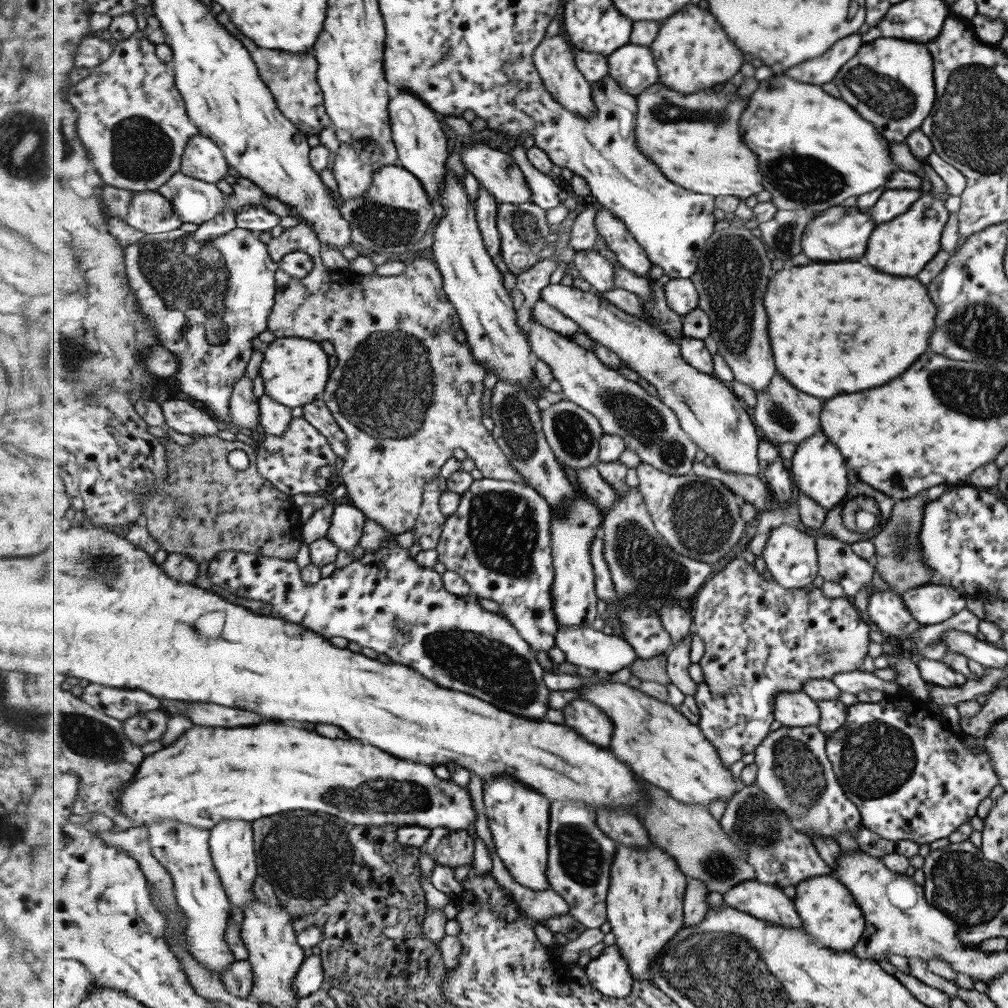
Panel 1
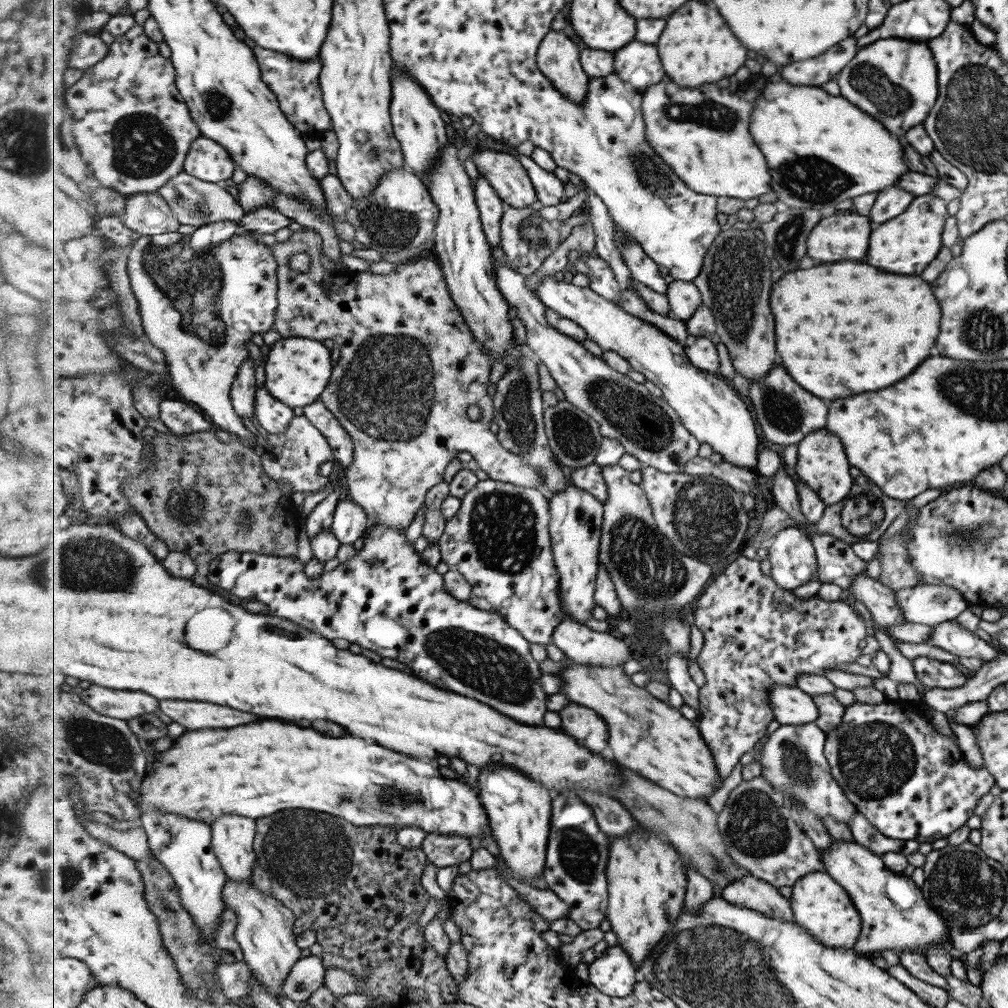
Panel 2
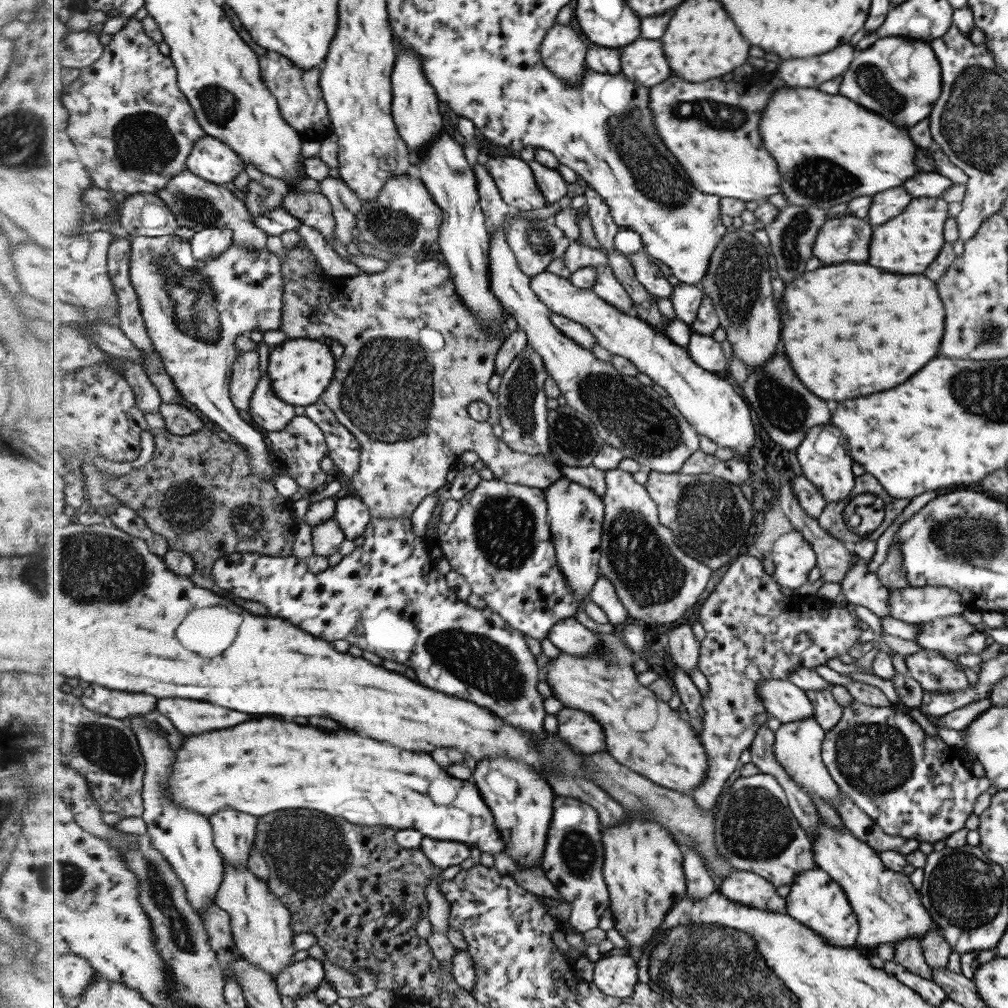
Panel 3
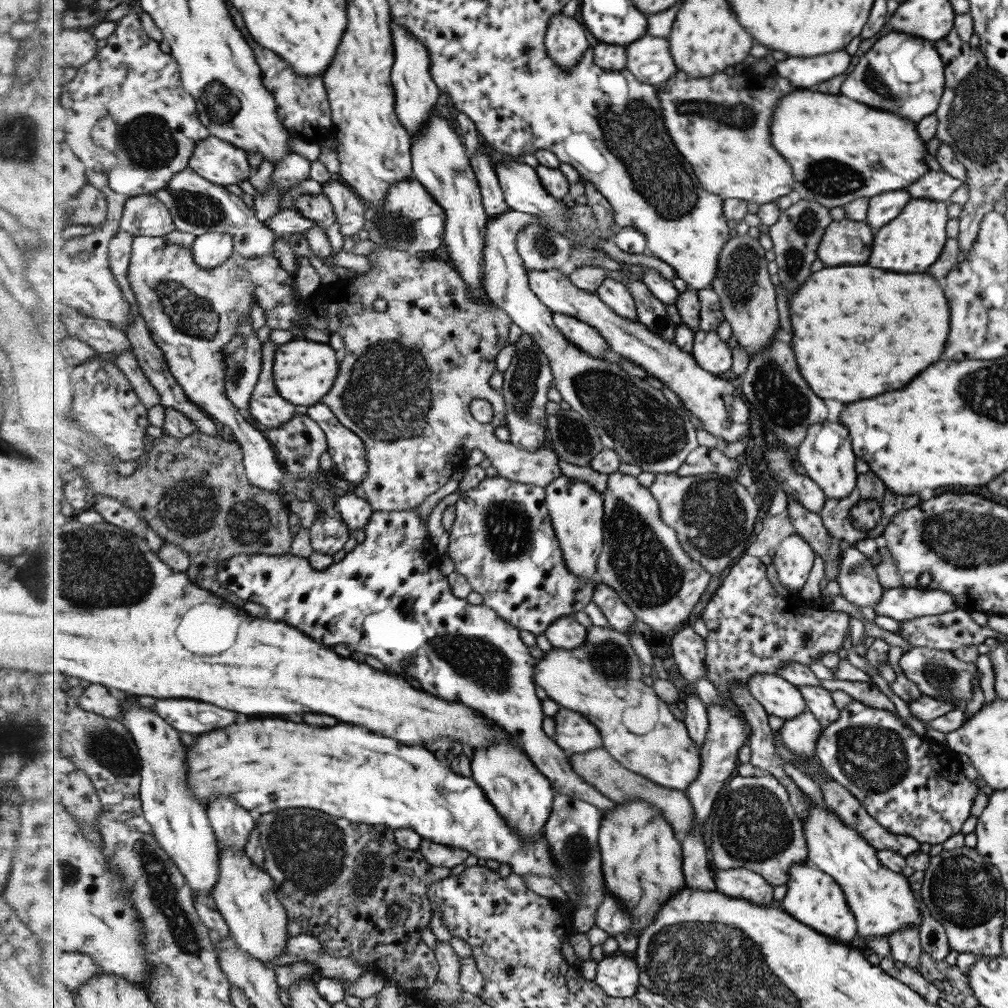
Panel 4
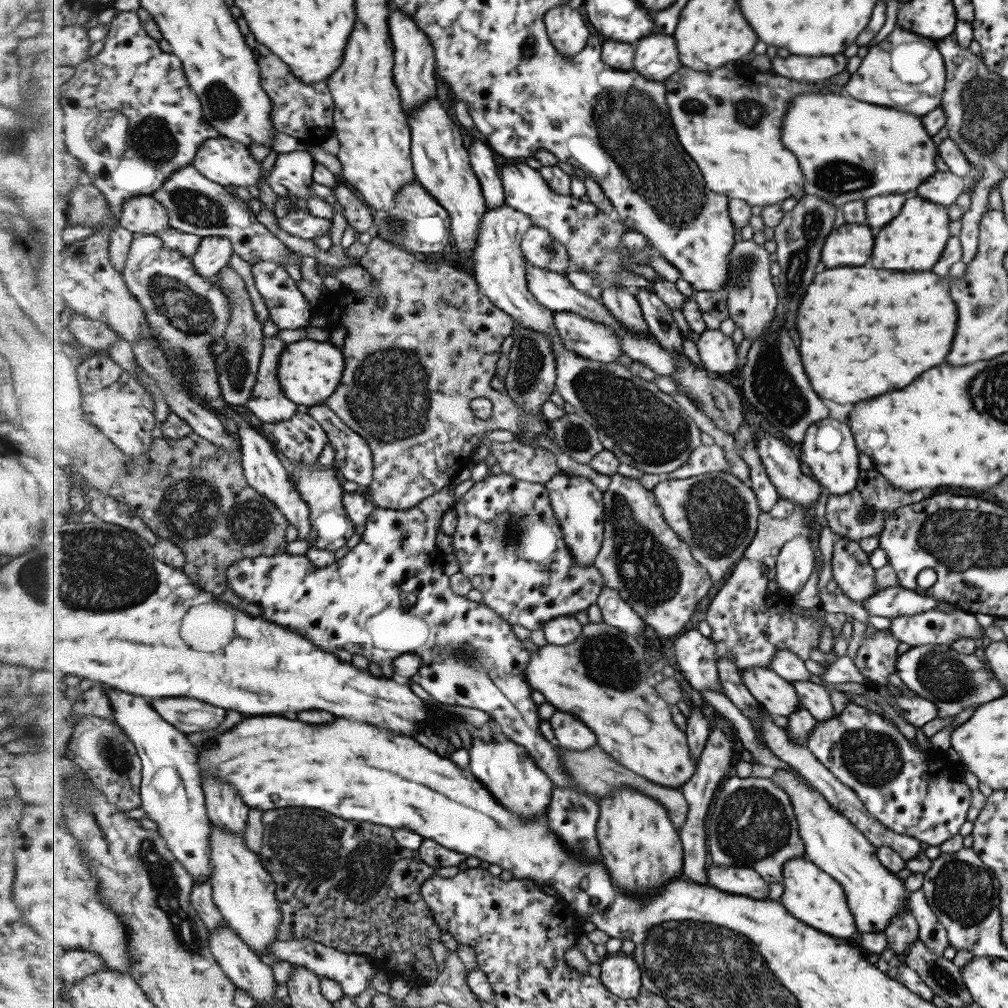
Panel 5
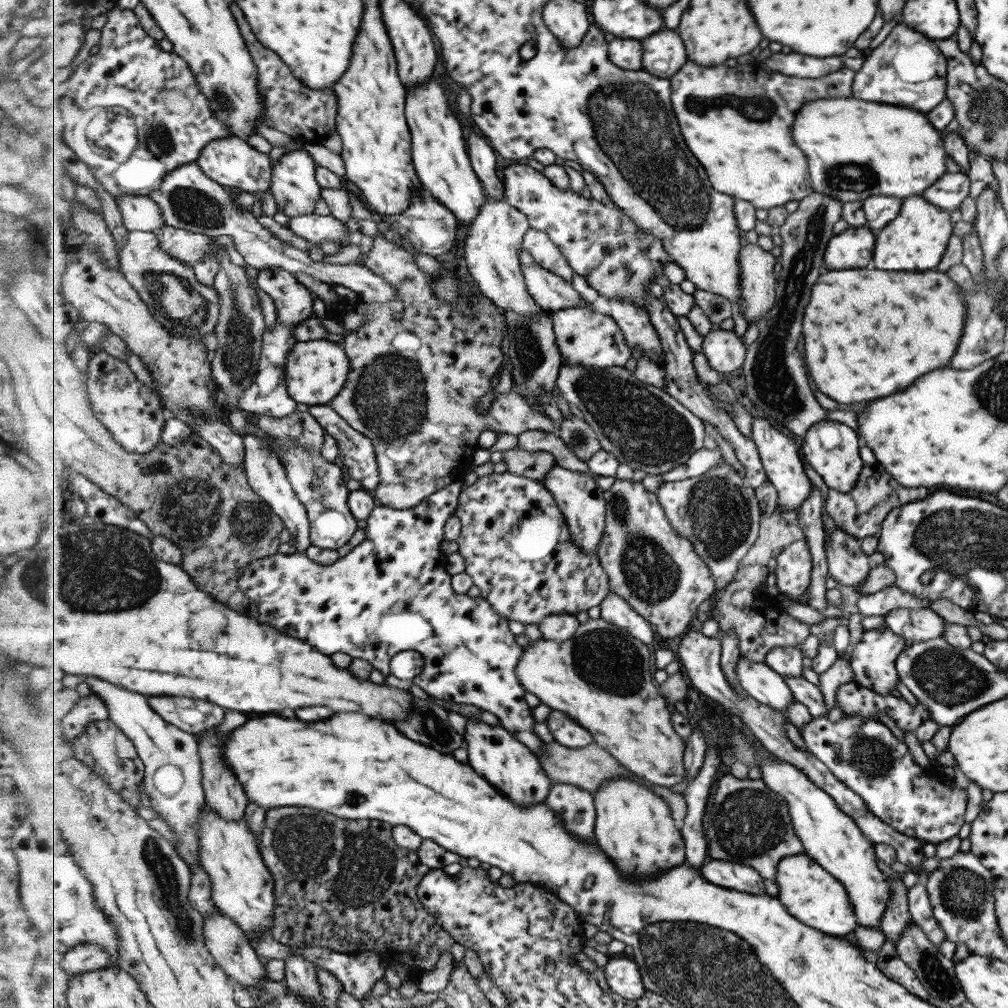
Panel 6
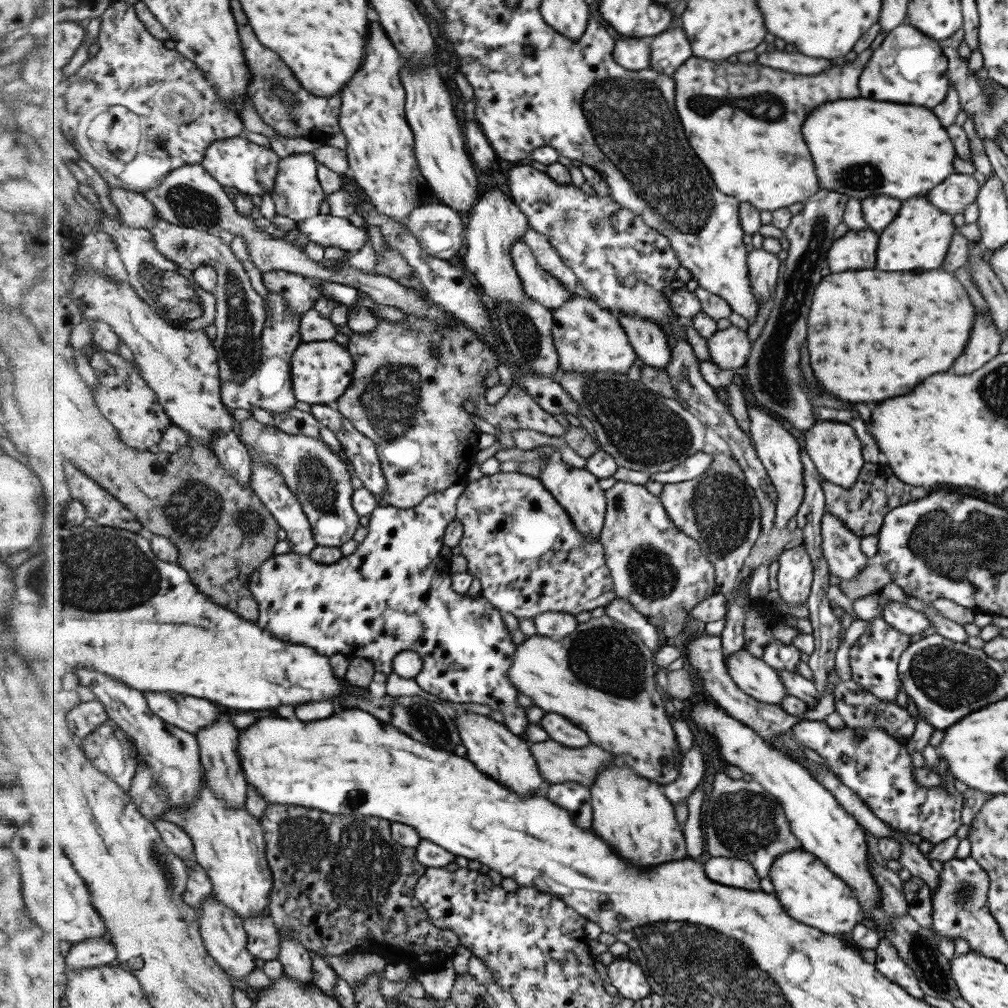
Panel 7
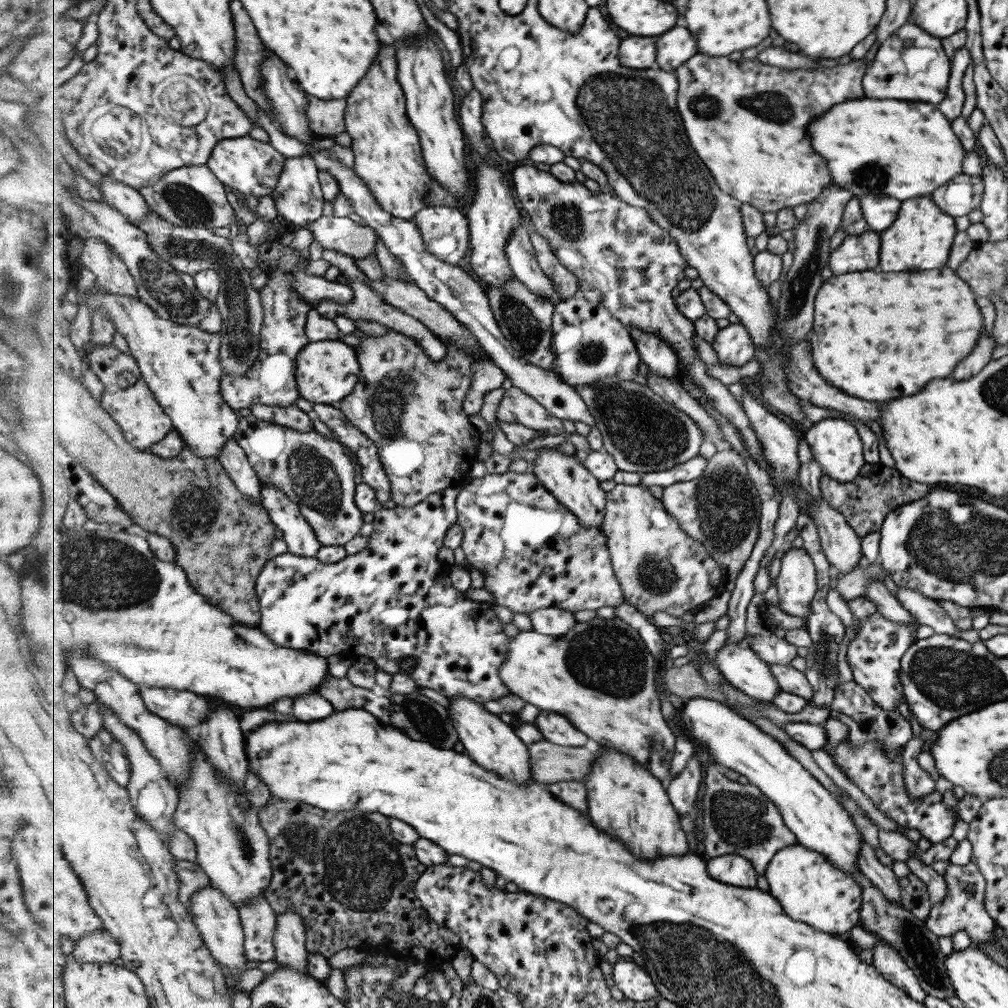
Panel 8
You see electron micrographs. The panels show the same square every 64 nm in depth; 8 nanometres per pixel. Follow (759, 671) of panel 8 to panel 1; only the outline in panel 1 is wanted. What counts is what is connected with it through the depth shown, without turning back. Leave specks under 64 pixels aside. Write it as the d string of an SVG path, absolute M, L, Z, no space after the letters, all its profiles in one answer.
M804 690L780 692L774 707L776 720L785 726L813 726L820 719L816 701Z

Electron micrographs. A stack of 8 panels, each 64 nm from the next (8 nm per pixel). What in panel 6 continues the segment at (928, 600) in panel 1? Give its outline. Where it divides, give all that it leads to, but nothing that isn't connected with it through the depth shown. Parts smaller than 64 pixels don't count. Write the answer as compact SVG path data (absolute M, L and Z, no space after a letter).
M893 584L879 589L877 592L857 596L855 606L861 617L865 617L885 616L897 609L919 609L927 607L929 603L919 600L914 594L906 593Z

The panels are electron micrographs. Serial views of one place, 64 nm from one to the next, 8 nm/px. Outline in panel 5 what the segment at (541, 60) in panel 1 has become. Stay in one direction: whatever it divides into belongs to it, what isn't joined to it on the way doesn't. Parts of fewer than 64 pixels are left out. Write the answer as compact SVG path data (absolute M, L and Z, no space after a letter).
M567 4L556 6L546 14L546 27L552 45L562 56L582 52L593 33L583 8L573 9Z

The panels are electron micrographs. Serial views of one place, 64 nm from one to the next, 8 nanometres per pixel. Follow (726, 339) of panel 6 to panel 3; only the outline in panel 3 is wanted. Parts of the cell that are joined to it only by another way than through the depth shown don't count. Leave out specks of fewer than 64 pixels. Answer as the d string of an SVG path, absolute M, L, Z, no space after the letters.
M692 333L688 351L695 363L704 370L717 373L726 370L727 360L723 354L721 343L717 342L711 335Z

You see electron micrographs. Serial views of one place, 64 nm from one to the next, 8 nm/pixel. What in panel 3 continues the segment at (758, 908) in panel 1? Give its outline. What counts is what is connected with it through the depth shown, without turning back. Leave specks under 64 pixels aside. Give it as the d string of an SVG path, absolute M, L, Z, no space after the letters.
M735 870L719 882L719 893L735 902L761 910L788 914L787 899L777 894L777 888L759 874Z

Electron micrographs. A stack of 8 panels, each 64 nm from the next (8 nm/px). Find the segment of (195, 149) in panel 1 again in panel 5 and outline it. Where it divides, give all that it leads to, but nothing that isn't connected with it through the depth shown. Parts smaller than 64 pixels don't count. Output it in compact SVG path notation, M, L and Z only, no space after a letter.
M215 137L206 140L203 146L199 147L198 156L192 164L201 174L210 178L213 182L226 186L228 189L235 186L258 186L261 181L267 181L267 175L262 170L263 159L259 160L253 156L250 147L241 144L236 140L227 137Z

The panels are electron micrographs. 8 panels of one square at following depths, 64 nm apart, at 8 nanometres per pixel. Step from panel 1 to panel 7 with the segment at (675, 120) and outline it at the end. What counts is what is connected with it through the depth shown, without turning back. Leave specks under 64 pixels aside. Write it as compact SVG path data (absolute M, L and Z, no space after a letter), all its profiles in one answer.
M871 49L846 65L833 64L819 74L795 74L765 66L758 61L731 63L691 57L672 76L677 90L677 110L685 124L691 146L703 158L705 166L712 174L717 188L725 194L738 198L740 202L750 202L759 210L779 210L779 208L804 203L813 193L817 193L817 178L813 174L814 161L801 134L801 126L811 112L811 108L833 102L833 100L854 99L858 96L858 76L870 57Z

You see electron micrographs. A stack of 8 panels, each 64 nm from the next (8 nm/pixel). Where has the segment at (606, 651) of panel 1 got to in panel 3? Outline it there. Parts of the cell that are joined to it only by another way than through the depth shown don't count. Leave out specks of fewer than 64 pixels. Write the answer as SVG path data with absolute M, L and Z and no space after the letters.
M575 617L560 620L551 629L548 639L560 651L575 656L588 656L600 650L602 640Z

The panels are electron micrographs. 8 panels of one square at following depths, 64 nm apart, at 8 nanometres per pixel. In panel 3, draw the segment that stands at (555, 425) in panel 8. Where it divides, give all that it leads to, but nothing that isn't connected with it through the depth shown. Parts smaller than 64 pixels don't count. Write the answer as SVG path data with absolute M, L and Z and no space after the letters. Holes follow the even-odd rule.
M295 245L286 249L286 259L282 260L282 273L284 278L284 309L283 326L281 331L289 339L309 338L310 340L322 341L323 337L329 340L338 341L343 347L344 352L338 360L338 369L334 380L331 381L329 390L322 396L322 402L327 404L337 415L339 422L344 424L356 437L361 449L361 470L350 479L350 484L356 490L360 498L368 507L371 516L375 518L405 518L416 517L420 504L427 496L434 494L445 482L447 482L447 472L451 466L460 462L463 452L473 450L476 452L485 467L493 473L493 478L509 482L540 488L547 490L554 482L564 476L562 465L557 462L556 456L550 452L547 456L531 457L526 453L513 450L503 442L501 438L495 436L493 426L500 424L499 396L489 390L489 380L495 374L495 358L497 352L501 350L503 342L509 337L503 333L489 333L489 328L483 327L479 323L474 312L462 301L455 290L454 278L449 270L448 264L437 260L426 260L417 262L411 255L400 254L399 258L389 261L385 272L365 273L360 272L356 277L330 277L317 274L317 258L306 245ZM472 401L482 401L489 406L489 416L482 422L477 422L469 416L469 404Z

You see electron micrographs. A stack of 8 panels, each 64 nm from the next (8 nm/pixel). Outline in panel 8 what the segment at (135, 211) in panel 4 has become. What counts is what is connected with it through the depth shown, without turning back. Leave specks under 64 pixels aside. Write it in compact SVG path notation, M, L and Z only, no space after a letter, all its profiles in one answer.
M104 176L101 190L104 194L103 200L120 210L133 224L139 226L152 211L140 190L119 182L112 176Z

